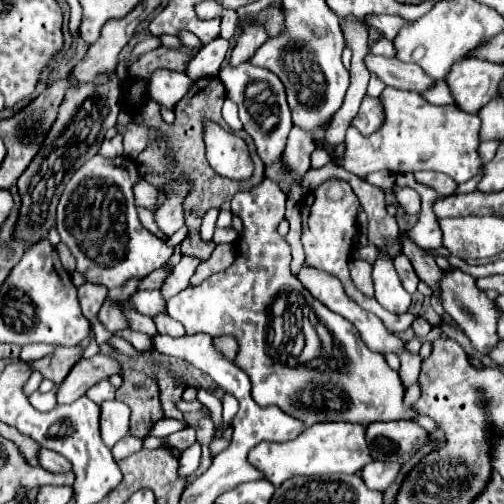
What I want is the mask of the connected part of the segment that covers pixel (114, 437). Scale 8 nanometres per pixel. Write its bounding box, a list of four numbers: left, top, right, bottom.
[100,400,130,448]

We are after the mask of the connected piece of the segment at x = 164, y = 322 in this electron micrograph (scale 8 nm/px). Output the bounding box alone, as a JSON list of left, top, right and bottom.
[154,316,186,338]

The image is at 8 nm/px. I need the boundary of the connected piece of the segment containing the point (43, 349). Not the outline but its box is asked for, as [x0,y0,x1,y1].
[20,344,56,362]

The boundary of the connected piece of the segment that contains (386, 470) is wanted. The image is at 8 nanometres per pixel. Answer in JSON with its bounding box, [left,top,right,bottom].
[360,460,400,492]

